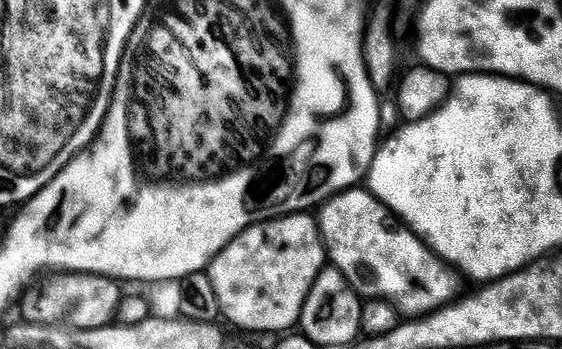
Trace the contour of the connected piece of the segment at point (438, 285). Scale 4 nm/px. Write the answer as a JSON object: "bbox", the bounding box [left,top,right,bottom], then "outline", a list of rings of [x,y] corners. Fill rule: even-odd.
{"bbox":[318,186,461,318],"outline":[[[357,186],[346,192],[338,192],[332,199],[325,200],[318,212],[318,225],[331,267],[337,268],[348,279],[349,287],[359,292],[361,297],[387,300],[405,317],[415,318],[426,316],[429,312],[436,312],[444,305],[451,304],[461,291],[460,284],[456,281],[457,273],[445,264],[411,228],[401,226],[392,211],[363,187]]]}

